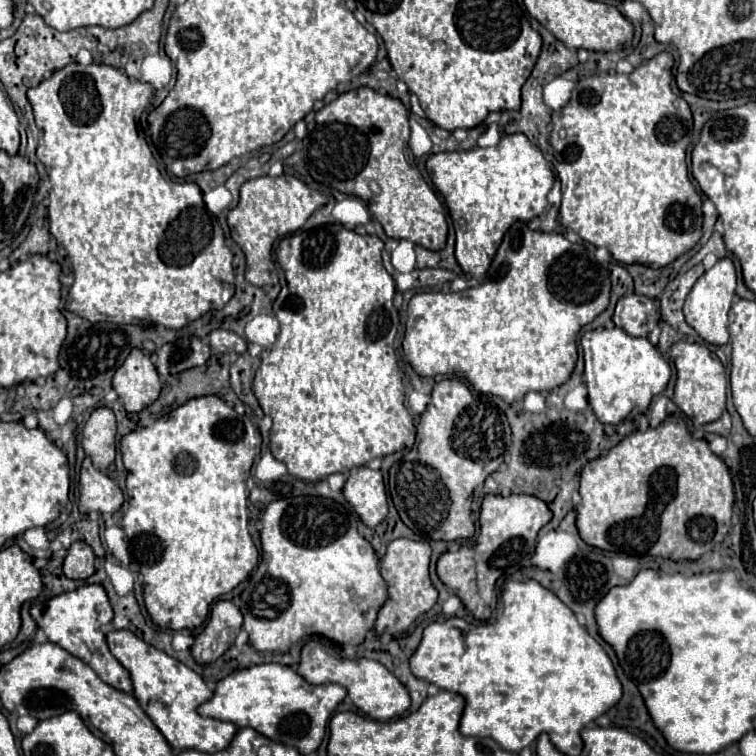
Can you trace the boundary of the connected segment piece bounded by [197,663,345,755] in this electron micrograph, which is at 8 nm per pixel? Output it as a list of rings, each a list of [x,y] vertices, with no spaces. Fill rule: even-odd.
[[[259,663],[233,671],[225,679],[217,681],[213,697],[199,705],[197,713],[219,721],[229,721],[237,727],[251,727],[271,741],[295,747],[301,755],[309,755],[321,745],[327,719],[343,701],[343,697],[345,689],[341,685],[309,685],[295,673],[293,667],[279,663]]]

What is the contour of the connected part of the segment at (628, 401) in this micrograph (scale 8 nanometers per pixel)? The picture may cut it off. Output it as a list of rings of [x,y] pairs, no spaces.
[[[619,327],[583,333],[581,347],[585,355],[583,381],[587,385],[589,405],[601,423],[617,425],[635,407],[641,411],[647,409],[651,399],[659,395],[671,379],[671,367],[659,349],[645,337],[629,337]]]

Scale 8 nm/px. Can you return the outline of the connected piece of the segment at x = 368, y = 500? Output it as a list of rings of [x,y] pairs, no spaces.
[[[359,467],[345,481],[343,495],[367,527],[379,525],[387,515],[387,493],[381,471]]]

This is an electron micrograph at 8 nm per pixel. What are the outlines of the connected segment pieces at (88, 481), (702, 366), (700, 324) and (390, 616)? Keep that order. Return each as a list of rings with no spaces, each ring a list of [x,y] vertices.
[[[85,457],[79,471],[79,511],[81,513],[115,513],[123,505],[123,493],[119,485],[105,473],[93,467]]]
[[[687,341],[675,343],[671,347],[669,357],[677,369],[673,403],[693,421],[695,427],[703,427],[705,423],[717,421],[725,411],[725,399],[727,399],[727,377],[719,357],[711,353],[705,345],[687,343]]]
[[[719,259],[709,271],[705,271],[697,283],[693,285],[693,289],[689,291],[687,299],[685,299],[685,319],[687,323],[695,329],[695,333],[705,339],[711,345],[725,345],[729,341],[729,331],[727,331],[727,313],[731,307],[731,301],[735,297],[735,267],[733,261],[727,259]]]
[[[395,539],[389,543],[387,553],[381,561],[381,575],[387,583],[389,595],[375,621],[377,633],[389,631],[391,635],[401,635],[421,613],[429,611],[435,605],[439,593],[429,579],[429,563],[431,563],[431,545],[427,540]]]

